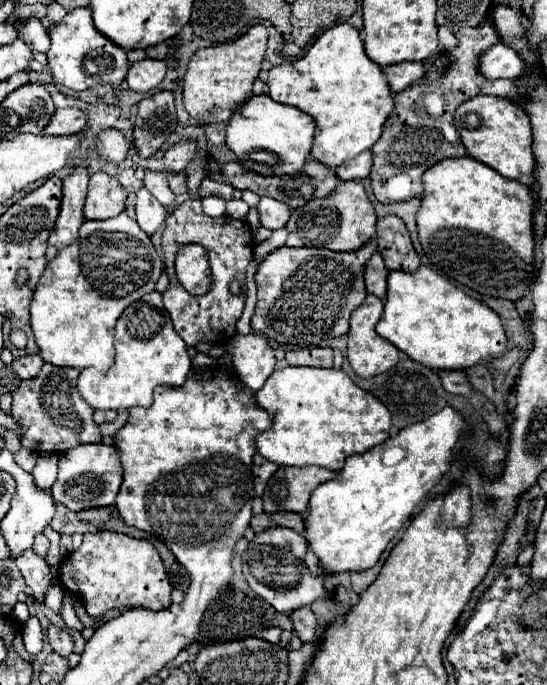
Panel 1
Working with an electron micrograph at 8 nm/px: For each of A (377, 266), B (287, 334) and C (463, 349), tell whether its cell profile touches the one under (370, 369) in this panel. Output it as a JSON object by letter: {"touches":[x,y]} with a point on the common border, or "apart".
{"A":{"touches":[376,296]},"B":{"touches":[353,312]},"C":{"touches":[382,336]}}

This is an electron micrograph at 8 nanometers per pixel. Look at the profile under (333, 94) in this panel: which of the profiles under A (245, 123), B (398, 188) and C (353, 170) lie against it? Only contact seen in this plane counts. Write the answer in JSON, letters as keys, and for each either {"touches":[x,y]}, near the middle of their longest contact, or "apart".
{"A":{"touches":[302,112]},"B":{"touches":[384,122]},"C":{"touches":[352,158]}}

